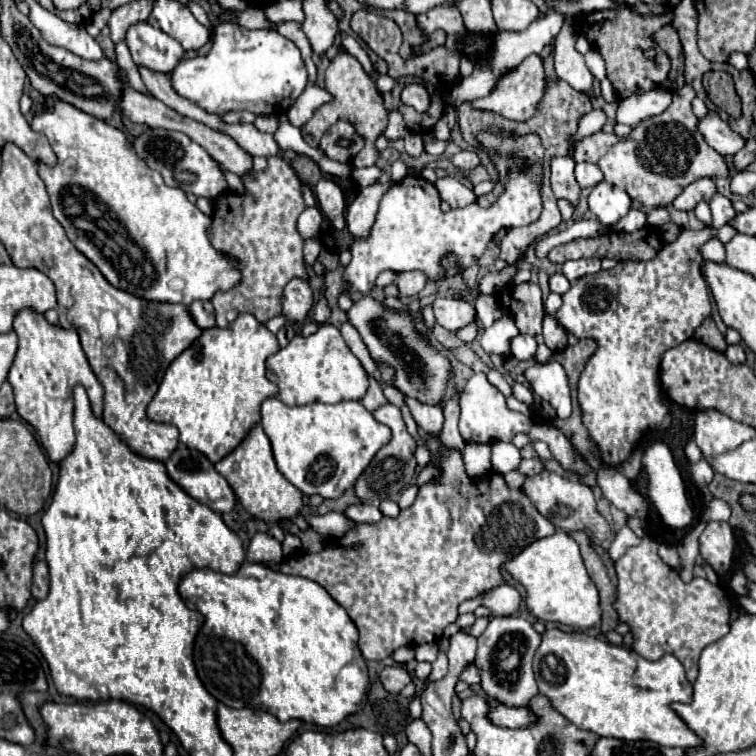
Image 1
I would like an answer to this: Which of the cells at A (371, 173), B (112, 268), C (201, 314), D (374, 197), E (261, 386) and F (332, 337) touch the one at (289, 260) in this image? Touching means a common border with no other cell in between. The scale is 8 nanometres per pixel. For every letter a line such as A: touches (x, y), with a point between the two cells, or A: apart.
A: apart
B: touches (227, 256)
C: touches (214, 311)
D: apart
E: touches (240, 314)
F: apart

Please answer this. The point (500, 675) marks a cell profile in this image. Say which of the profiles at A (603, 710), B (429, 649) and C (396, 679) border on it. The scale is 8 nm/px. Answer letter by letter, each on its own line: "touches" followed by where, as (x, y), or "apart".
A: touches (532, 664)
B: apart
C: apart

